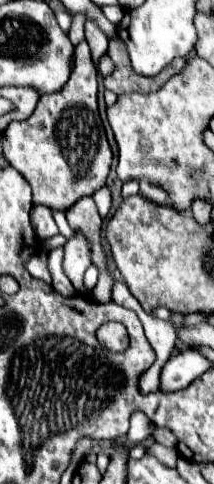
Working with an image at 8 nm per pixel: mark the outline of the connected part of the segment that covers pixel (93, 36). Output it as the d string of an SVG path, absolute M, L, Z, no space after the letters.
M87 22L85 24L85 38L91 46L91 54L93 54L93 62L97 64L97 60L107 52L107 42L109 38L93 24L93 22Z

